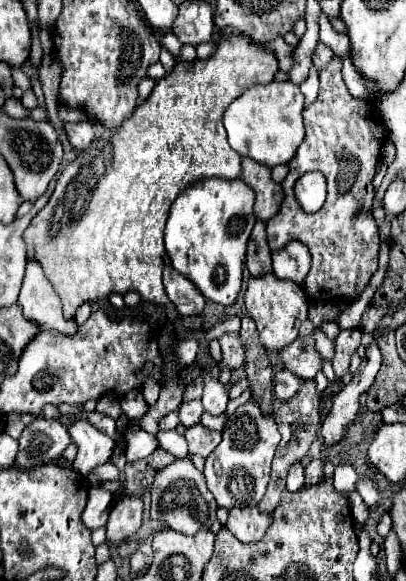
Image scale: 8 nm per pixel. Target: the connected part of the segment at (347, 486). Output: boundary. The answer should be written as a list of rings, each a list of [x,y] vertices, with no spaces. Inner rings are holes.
[[[340,464],[336,466],[334,470],[334,488],[340,492],[340,494],[350,494],[354,490],[354,484],[356,484],[356,470],[350,466],[350,464]]]

